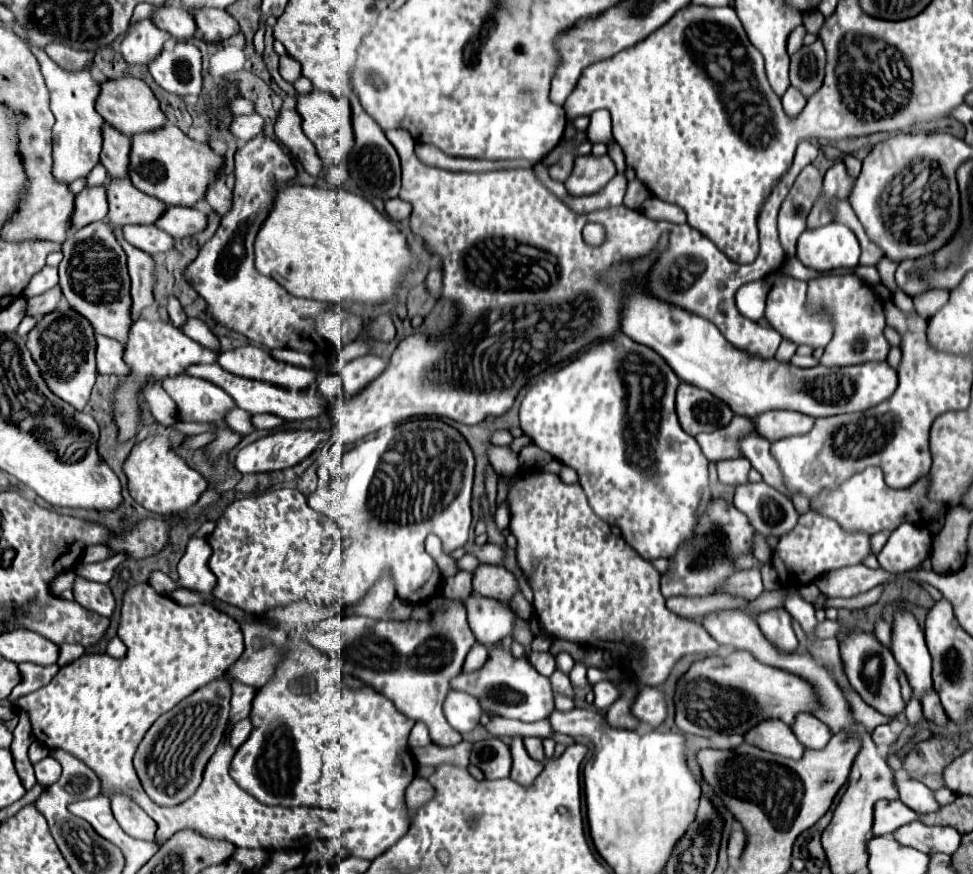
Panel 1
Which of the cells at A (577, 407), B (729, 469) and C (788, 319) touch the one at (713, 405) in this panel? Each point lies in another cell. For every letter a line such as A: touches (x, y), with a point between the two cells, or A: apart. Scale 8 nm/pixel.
A: touches (677, 416)
B: apart
C: apart

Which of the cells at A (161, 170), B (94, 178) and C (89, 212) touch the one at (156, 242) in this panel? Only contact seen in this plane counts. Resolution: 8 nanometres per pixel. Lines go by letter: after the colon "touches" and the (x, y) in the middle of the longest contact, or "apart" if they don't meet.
A: apart
B: apart
C: apart

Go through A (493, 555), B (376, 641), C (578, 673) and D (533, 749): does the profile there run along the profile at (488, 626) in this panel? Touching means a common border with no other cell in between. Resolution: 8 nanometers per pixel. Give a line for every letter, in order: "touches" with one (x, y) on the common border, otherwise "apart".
A: apart
B: touches (468, 621)
C: apart
D: apart

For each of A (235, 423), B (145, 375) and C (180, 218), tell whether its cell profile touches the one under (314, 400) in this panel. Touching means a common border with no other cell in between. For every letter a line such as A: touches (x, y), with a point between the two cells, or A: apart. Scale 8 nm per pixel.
A: touches (243, 410)
B: touches (199, 364)
C: apart

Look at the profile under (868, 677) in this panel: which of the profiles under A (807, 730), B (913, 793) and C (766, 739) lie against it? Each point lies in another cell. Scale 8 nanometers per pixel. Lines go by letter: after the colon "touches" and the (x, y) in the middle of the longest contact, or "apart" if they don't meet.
A: apart
B: apart
C: apart

